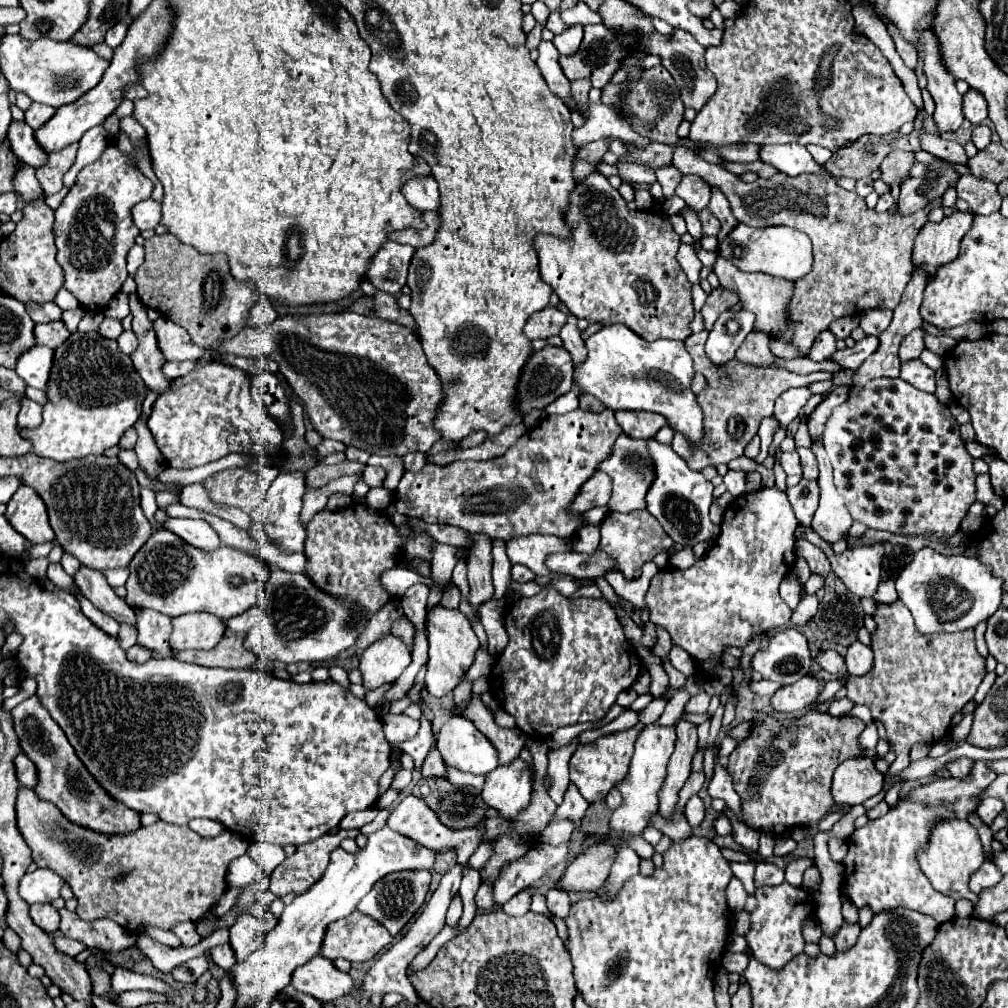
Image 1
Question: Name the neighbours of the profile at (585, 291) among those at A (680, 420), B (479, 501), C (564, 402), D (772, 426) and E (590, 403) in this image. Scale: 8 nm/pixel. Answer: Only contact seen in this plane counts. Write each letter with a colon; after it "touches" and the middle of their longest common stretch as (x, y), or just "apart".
A: touches (640, 335)
B: apart
C: apart
D: apart
E: apart

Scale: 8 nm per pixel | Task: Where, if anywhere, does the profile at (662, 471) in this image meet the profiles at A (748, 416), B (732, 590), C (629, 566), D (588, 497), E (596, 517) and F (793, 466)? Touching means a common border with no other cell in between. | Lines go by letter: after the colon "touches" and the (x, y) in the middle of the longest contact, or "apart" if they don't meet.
A: touches (684, 460)
B: touches (718, 534)
C: touches (660, 524)
D: apart
E: apart
F: apart

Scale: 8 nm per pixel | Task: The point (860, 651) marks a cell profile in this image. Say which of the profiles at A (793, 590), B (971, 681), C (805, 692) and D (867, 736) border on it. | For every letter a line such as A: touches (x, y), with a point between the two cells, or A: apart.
A: apart
B: touches (871, 666)
C: apart
D: apart

